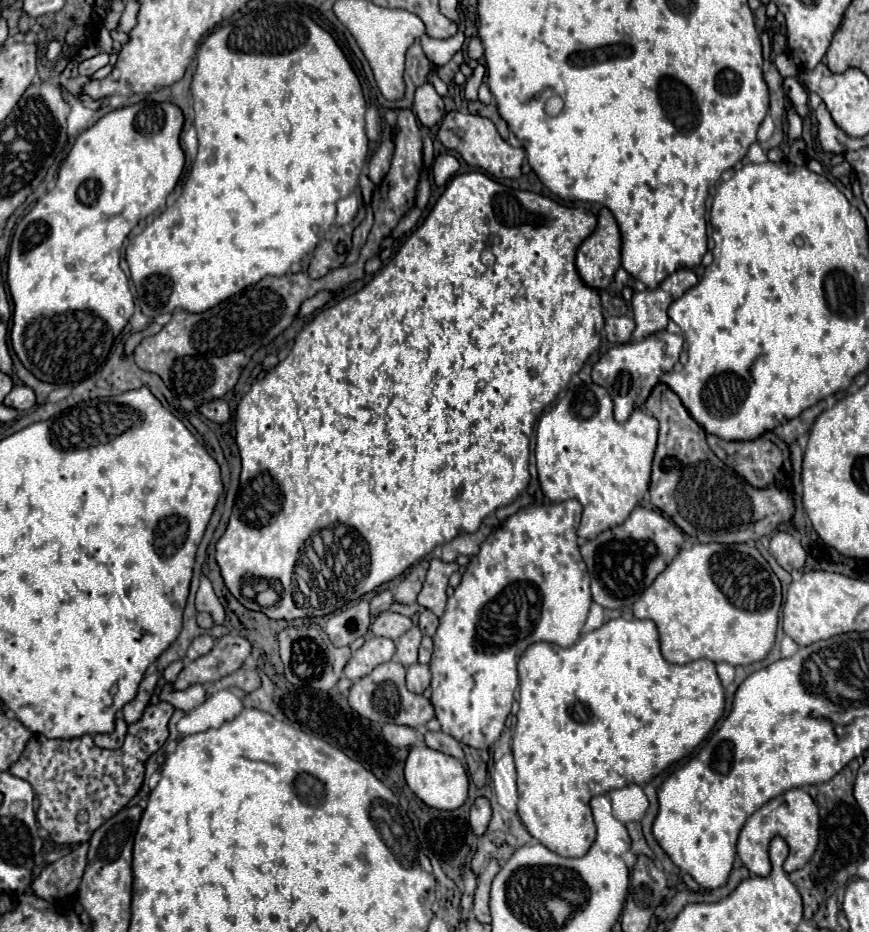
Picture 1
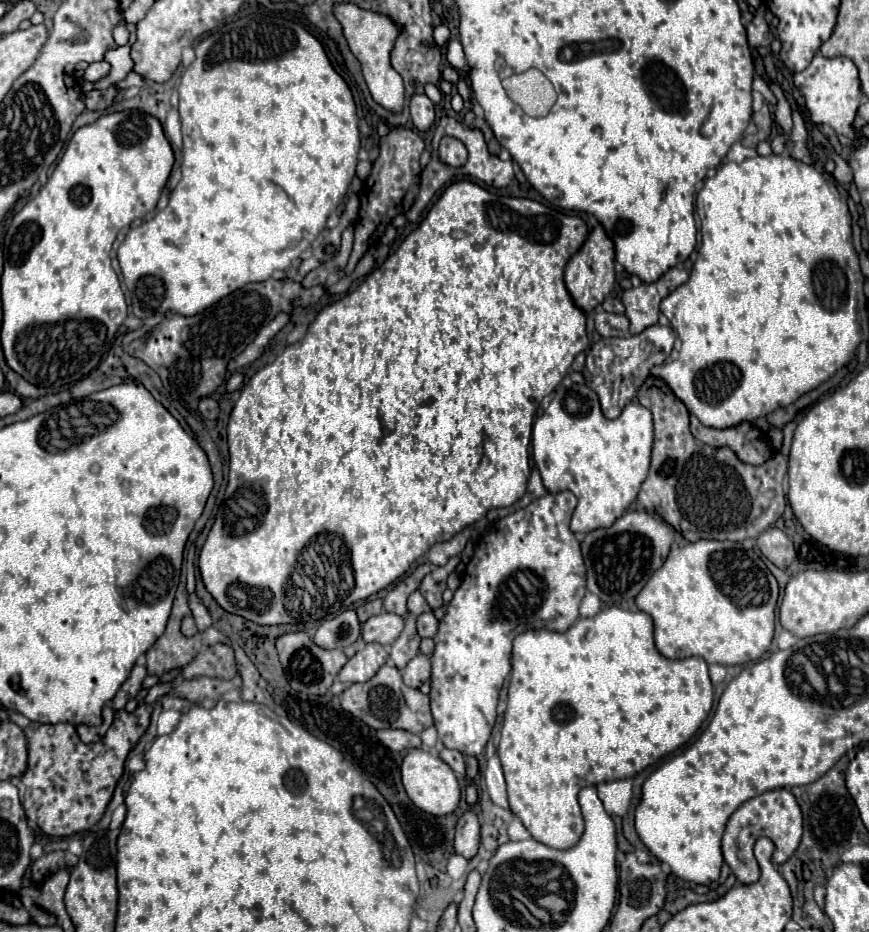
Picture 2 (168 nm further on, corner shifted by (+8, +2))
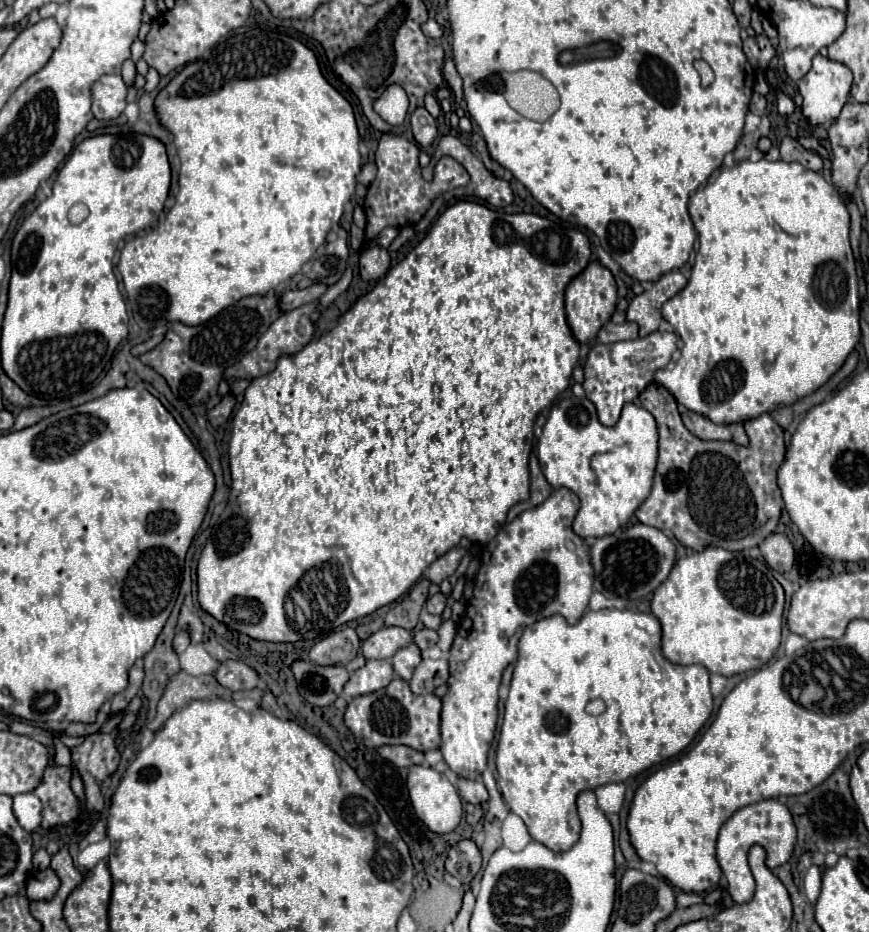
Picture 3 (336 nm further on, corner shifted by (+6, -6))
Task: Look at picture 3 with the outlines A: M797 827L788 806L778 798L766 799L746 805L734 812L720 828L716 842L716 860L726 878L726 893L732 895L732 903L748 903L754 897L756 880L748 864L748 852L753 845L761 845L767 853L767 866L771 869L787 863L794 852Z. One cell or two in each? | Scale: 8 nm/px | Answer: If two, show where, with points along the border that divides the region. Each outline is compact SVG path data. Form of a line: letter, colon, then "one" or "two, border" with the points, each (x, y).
A: one

